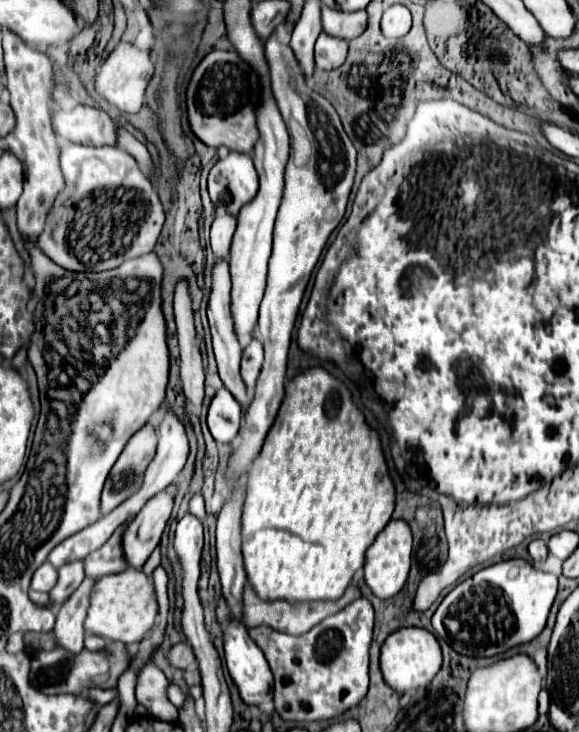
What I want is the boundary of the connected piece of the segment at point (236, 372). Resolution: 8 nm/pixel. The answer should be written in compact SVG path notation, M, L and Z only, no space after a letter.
M218 258L214 260L212 266L212 288L210 288L210 298L208 298L208 324L210 324L210 332L212 332L212 344L214 344L214 354L216 354L216 362L218 362L218 372L220 378L224 382L224 386L234 394L234 398L244 404L246 402L246 388L244 382L240 378L240 356L242 356L242 348L236 340L236 334L232 330L232 316L230 316L230 272L228 272L228 260L226 258Z

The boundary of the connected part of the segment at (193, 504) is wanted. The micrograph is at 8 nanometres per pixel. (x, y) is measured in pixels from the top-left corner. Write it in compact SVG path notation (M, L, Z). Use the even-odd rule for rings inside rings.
M194 494L192 498L190 498L190 502L188 502L188 512L192 514L192 516L196 516L196 518L204 518L204 498L202 498L202 494Z

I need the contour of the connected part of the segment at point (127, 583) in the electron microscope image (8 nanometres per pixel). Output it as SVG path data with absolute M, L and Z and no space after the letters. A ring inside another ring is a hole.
M126 568L124 572L102 576L94 584L90 594L90 606L84 620L84 634L116 640L122 644L140 642L154 626L154 618L158 614L158 604L152 600L152 592L152 580L136 568Z

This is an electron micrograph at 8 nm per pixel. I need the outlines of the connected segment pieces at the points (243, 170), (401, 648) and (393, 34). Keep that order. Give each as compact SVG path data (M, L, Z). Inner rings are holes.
M230 152L224 160L218 160L210 172L208 192L212 202L224 204L230 214L238 214L238 210L250 202L258 190L258 172L250 154ZM216 176L224 176L228 180L226 186L216 182Z
M400 628L392 632L382 644L380 654L380 670L384 674L384 682L394 692L410 692L420 686L428 686L432 678L438 674L442 666L442 650L438 640L424 628Z
M394 4L384 10L382 34L390 40L400 40L410 30L410 24L412 24L410 10L402 4Z

